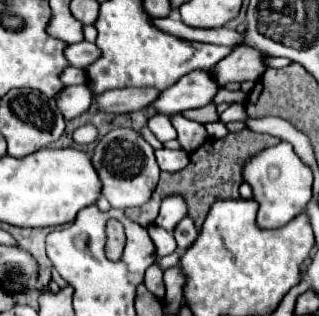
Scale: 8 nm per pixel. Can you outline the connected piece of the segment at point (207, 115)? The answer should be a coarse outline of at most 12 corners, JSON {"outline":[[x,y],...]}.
{"outline":[[216,105],[188,109],[182,115],[200,123],[218,121]]}

